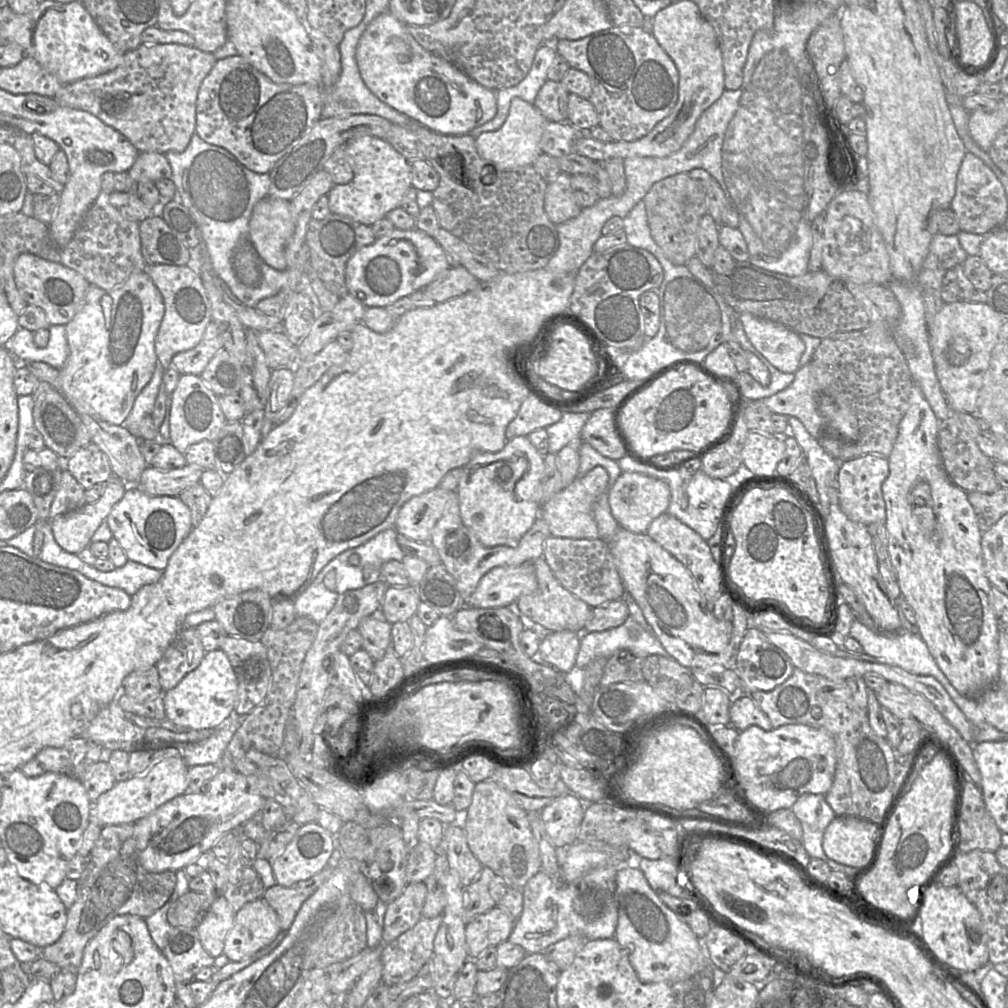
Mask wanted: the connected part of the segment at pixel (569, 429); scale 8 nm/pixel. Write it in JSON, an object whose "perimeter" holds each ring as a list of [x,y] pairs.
{"perimeter":[[[563,412],[562,418],[557,423],[546,427],[549,437],[549,452],[556,455],[572,440],[580,438],[590,414],[588,412]]]}

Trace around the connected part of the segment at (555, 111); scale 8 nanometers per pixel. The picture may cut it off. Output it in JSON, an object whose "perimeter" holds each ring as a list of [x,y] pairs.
{"perimeter":[[[547,80],[537,93],[535,107],[548,121],[567,121],[569,91],[561,81]]]}

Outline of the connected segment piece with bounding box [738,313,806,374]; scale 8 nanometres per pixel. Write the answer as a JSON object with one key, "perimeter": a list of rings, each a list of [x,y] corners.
{"perimeter":[[[749,313],[739,314],[738,319],[750,342],[772,366],[784,373],[797,372],[806,349],[797,332]]]}

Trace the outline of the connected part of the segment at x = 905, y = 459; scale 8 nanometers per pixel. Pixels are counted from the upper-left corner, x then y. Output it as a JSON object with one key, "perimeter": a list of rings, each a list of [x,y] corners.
{"perimeter":[[[914,384],[909,397],[909,408],[900,422],[898,437],[891,454],[887,458],[889,462],[889,475],[882,484],[882,494],[886,509],[886,520],[884,525],[888,533],[887,550],[892,566],[895,570],[896,580],[901,591],[901,597],[912,607],[915,613],[915,629],[917,633],[926,643],[930,654],[951,685],[955,687],[962,696],[969,699],[977,699],[985,691],[992,688],[998,680],[998,638],[1000,629],[995,613],[989,602],[989,594],[992,586],[984,572],[981,548],[982,531],[978,527],[975,512],[967,498],[967,492],[956,486],[945,472],[938,448],[938,424],[939,420],[936,418],[930,405],[924,398],[920,387],[917,384]]]}

